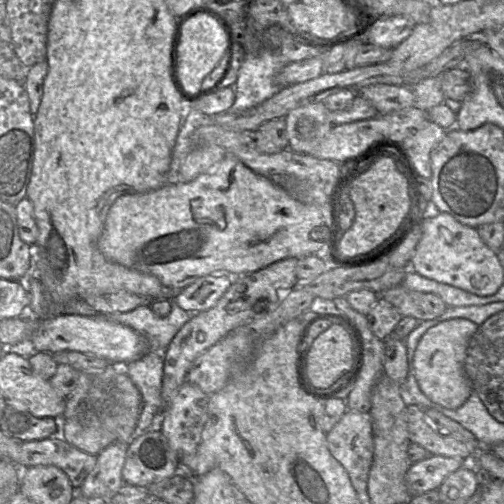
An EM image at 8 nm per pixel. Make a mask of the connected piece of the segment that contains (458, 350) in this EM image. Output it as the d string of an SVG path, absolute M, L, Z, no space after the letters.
M465 318L442 321L429 328L419 340L414 353L414 375L421 391L434 403L448 409L461 407L473 392L464 361L471 337L477 324Z

